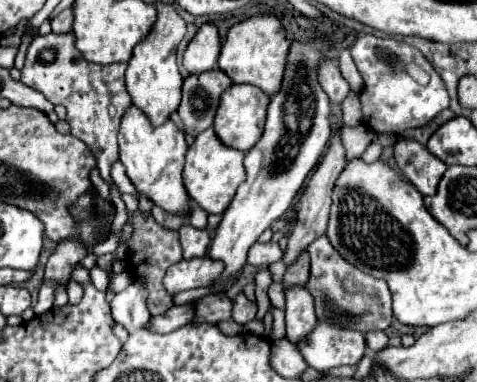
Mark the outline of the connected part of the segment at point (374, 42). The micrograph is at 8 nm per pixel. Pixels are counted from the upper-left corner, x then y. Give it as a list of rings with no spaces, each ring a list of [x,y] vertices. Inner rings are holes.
[[[358,36],[354,46],[350,48],[354,64],[358,66],[360,76],[364,78],[364,88],[360,94],[362,102],[362,122],[378,132],[378,134],[400,134],[408,128],[418,128],[438,116],[448,108],[448,92],[444,90],[444,82],[436,76],[436,70],[428,60],[424,60],[418,48],[412,48],[394,38],[380,36]],[[416,74],[426,74],[426,84],[416,80]]]

